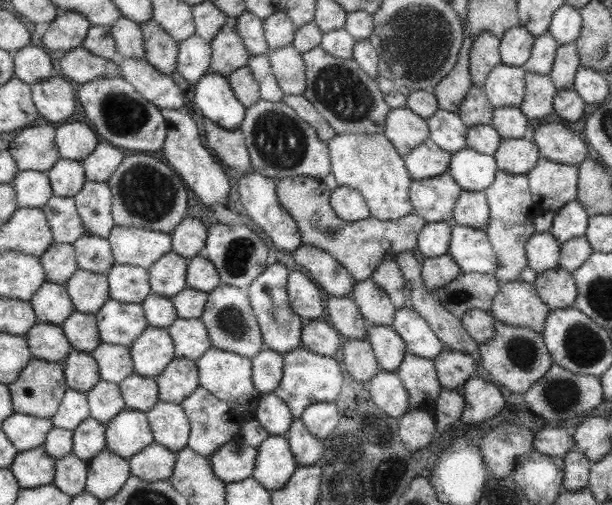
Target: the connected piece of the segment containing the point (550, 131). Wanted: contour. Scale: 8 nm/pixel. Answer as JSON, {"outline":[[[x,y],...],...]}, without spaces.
{"outline":[[[555,122],[537,126],[533,131],[533,144],[541,157],[559,164],[576,166],[591,154],[575,132]]]}

